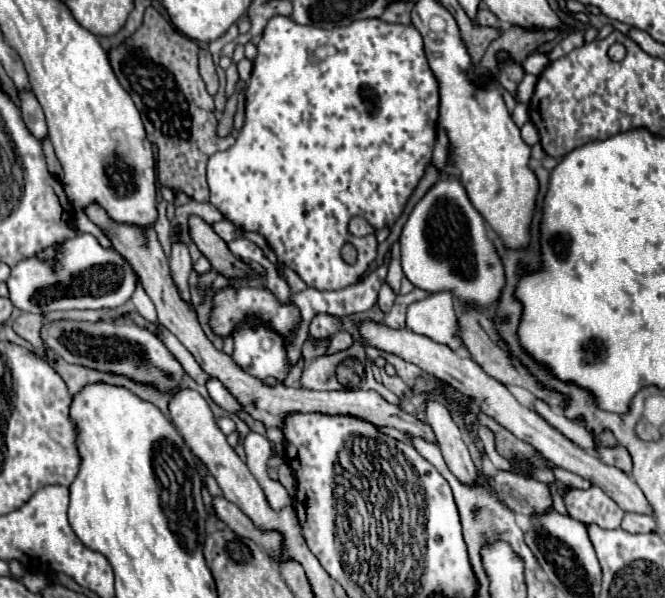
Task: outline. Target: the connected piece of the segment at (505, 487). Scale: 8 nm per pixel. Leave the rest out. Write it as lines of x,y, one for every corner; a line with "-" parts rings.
496,471
494,489
514,513
542,515
552,509
550,487
536,479
526,479
508,471

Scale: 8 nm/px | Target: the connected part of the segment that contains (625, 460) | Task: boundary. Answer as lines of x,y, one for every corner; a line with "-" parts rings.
598,443
598,455
606,465
614,465
614,467
626,471
626,473
630,473
630,469
632,469
632,459
630,459
628,451
620,445
614,447
614,449
606,449
604,445

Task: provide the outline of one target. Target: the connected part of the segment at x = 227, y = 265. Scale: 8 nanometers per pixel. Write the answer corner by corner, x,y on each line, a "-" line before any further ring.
190,215
188,217
188,233
190,239
196,243
196,247
202,251
202,255
210,261
210,265
220,271
226,277
246,277
250,273
250,269
232,255
232,251
226,247
226,243
212,231
212,227
196,217

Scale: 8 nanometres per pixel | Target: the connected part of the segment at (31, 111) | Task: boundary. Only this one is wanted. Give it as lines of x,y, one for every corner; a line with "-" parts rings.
20,91
20,111
22,111
22,119
26,123
26,127
30,129
30,133
36,139
42,139
48,135
48,127
46,127
46,119
42,113
42,107
36,99
34,93
30,91

